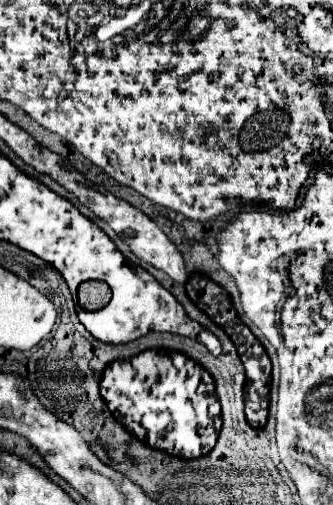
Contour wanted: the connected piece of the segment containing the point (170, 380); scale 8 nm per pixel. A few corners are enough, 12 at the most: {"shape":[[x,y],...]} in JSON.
{"shape":[[169,350],[111,362],[101,396],[149,448],[209,454],[211,374]]}

